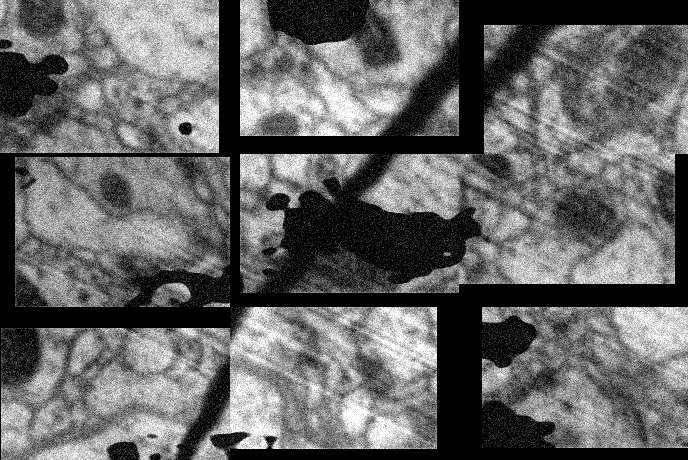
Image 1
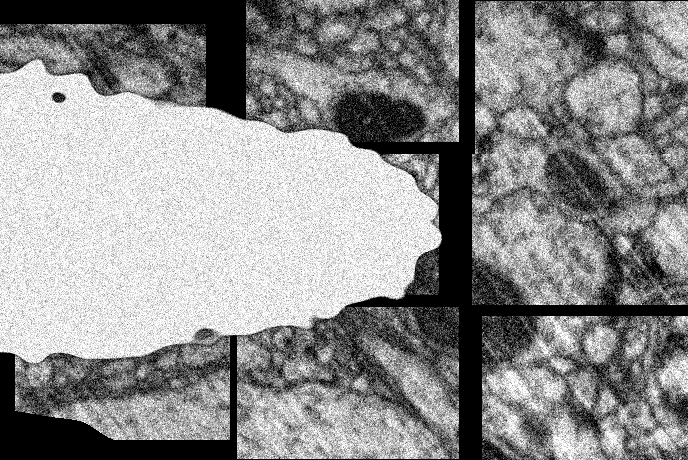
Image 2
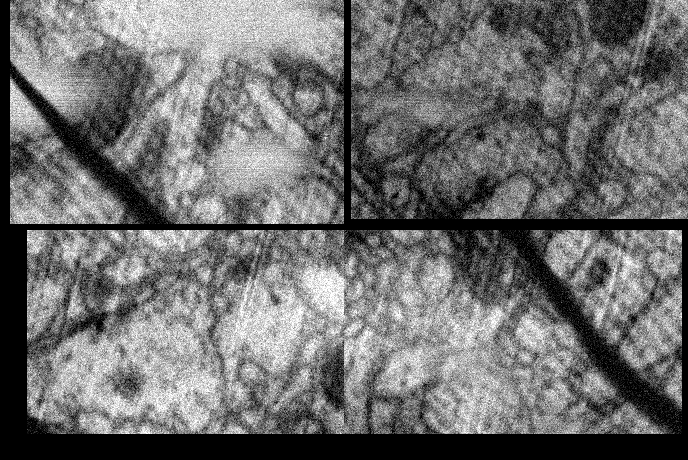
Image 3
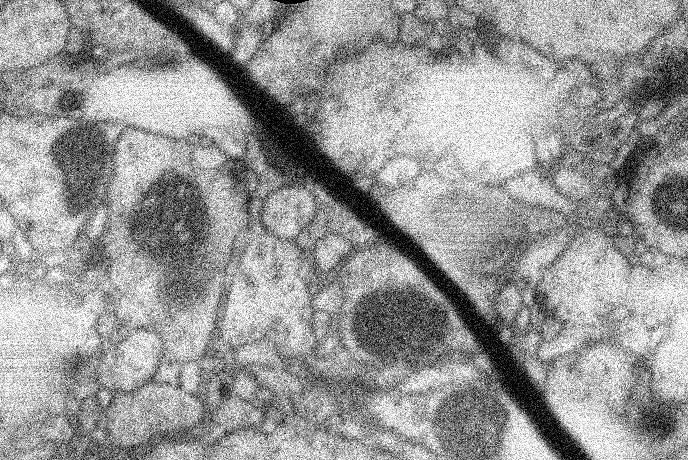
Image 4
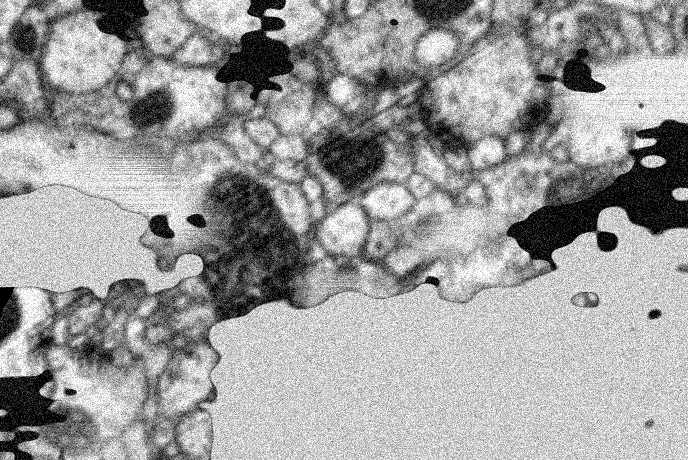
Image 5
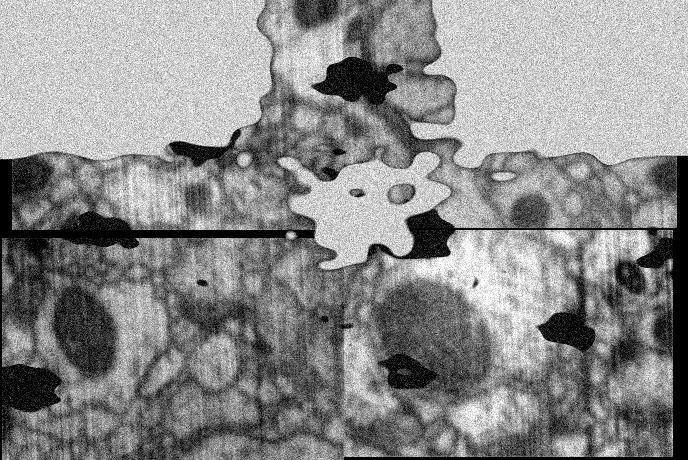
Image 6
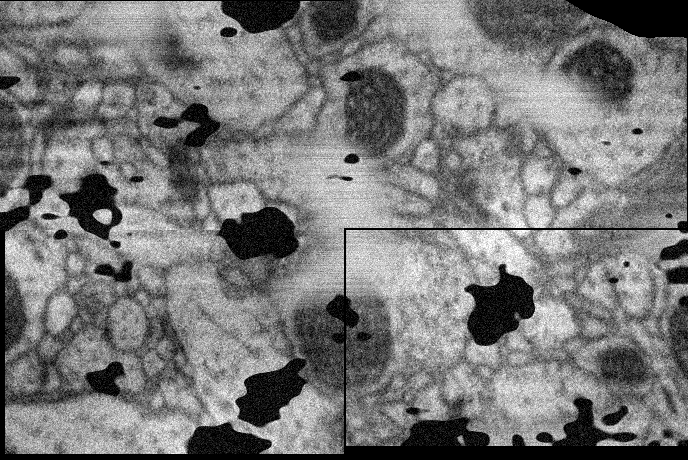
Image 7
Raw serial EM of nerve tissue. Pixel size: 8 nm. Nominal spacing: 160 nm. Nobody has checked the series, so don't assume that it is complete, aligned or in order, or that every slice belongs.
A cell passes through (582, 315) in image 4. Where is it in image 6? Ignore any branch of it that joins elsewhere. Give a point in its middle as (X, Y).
(620, 255)

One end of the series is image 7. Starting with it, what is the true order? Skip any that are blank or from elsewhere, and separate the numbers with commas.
7, 1, 6, 2, 4, 5, 3

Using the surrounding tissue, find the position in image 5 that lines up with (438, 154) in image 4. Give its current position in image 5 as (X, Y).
(534, 123)

